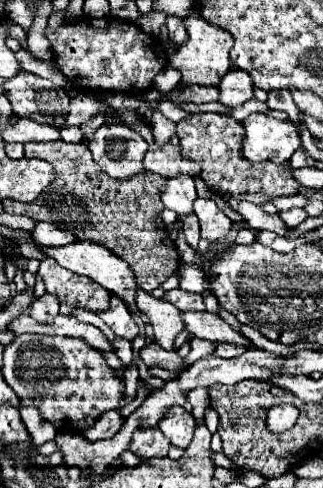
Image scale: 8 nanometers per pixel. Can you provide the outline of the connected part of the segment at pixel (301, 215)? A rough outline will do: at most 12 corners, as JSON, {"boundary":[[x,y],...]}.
{"boundary":[[305,209],[281,211],[287,227],[297,227],[307,219]]}

